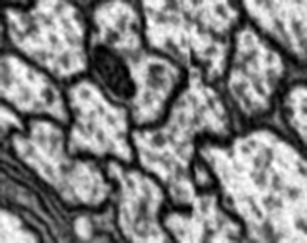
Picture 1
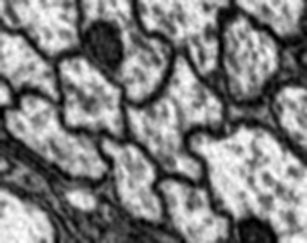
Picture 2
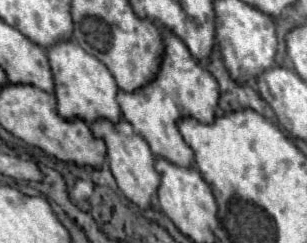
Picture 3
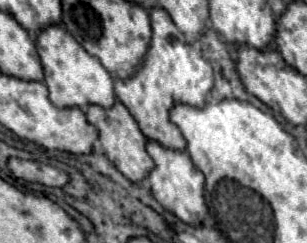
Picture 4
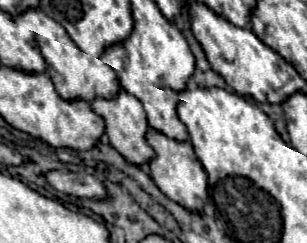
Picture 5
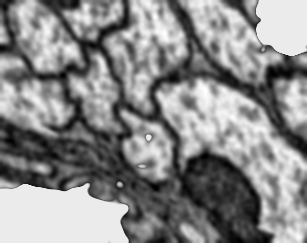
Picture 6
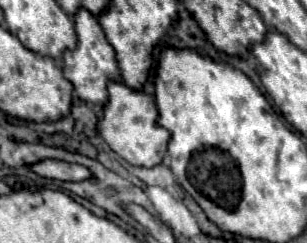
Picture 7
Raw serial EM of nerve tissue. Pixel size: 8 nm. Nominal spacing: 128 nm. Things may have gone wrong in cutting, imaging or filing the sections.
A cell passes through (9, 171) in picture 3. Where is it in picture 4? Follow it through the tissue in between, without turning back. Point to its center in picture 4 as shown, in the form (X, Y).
(44, 175)

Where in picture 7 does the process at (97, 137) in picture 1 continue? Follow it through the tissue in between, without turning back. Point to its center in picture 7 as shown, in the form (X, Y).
(33, 16)

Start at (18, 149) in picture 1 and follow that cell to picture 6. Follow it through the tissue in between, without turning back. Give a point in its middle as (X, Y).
(5, 86)

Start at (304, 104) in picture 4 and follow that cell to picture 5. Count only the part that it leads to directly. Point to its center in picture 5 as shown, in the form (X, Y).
(252, 70)

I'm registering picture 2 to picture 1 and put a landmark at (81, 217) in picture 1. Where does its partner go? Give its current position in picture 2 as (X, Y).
(82, 206)

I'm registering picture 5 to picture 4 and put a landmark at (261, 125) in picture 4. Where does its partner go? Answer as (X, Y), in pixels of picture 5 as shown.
(249, 121)

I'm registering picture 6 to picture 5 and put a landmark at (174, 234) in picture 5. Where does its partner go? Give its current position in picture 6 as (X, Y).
(170, 235)

